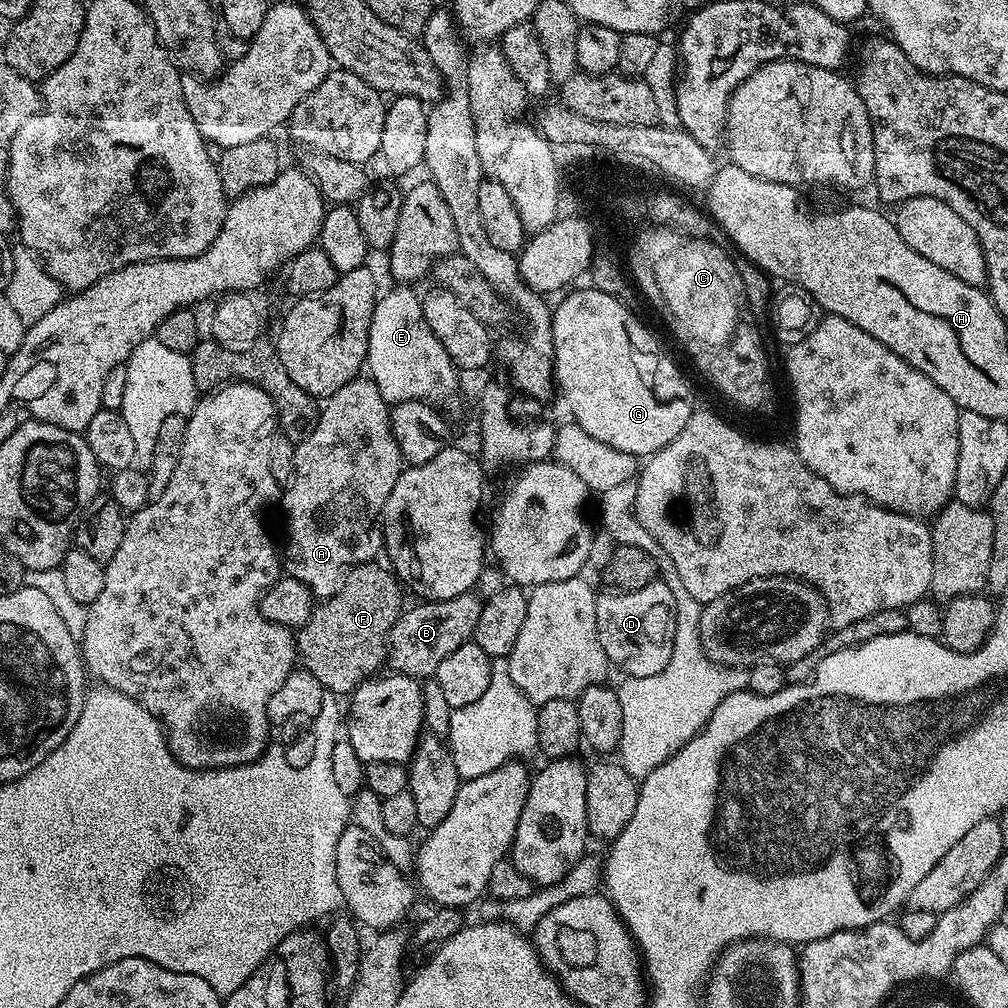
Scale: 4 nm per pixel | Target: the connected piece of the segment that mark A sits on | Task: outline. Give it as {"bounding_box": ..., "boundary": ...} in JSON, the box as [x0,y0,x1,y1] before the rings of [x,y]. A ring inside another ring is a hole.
{"bounding_box":[282,378,402,598],"boundary":[[[357,378],[349,382],[346,386],[342,386],[342,390],[338,390],[334,393],[333,396],[327,397],[323,401],[320,416],[316,419],[316,425],[314,426],[314,430],[311,432],[310,435],[304,437],[303,440],[299,441],[296,444],[296,449],[294,450],[294,470],[292,471],[292,476],[288,480],[286,487],[283,489],[282,492],[282,500],[284,496],[284,524],[288,527],[288,557],[285,555],[282,560],[282,568],[287,575],[293,576],[294,579],[297,579],[298,582],[304,583],[308,588],[311,589],[313,597],[316,598],[327,598],[333,596],[336,593],[337,588],[340,587],[342,583],[342,577],[347,573],[349,568],[354,568],[358,564],[366,564],[377,559],[376,556],[379,554],[381,555],[382,552],[382,532],[381,529],[378,527],[378,521],[384,515],[384,507],[386,506],[386,498],[390,498],[390,490],[394,490],[394,482],[398,482],[398,478],[400,477],[402,471],[402,457],[400,455],[400,451],[398,450],[398,442],[394,438],[394,434],[392,433],[392,413],[390,411],[390,405],[387,400],[382,398],[382,394],[378,390],[378,386],[376,383],[373,382],[371,378]]]}

